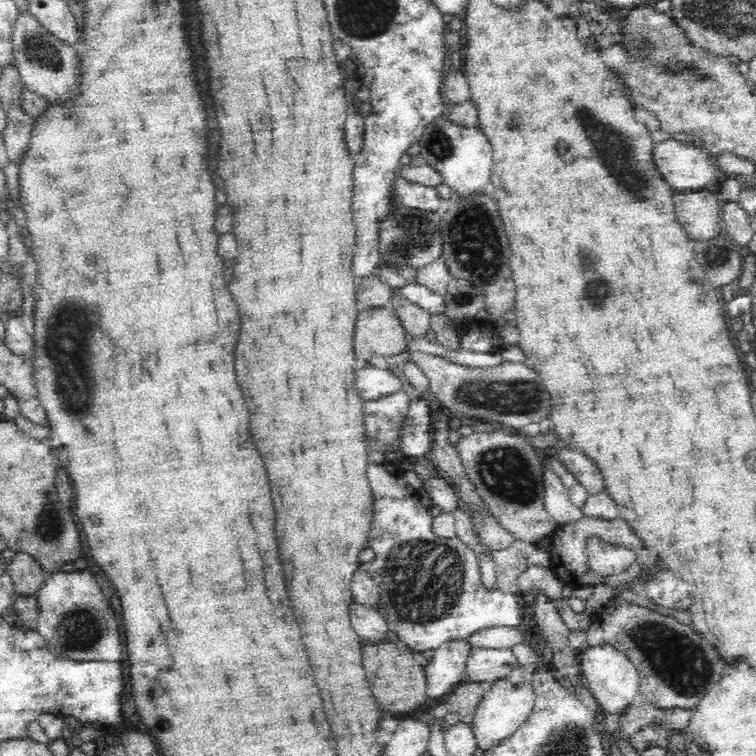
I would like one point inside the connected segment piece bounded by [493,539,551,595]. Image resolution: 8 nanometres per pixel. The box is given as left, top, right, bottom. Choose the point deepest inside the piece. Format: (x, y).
(520, 555)

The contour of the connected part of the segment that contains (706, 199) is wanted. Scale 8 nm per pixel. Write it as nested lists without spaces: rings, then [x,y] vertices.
[[[717,187],[698,191],[675,191],[676,218],[693,241],[710,240],[723,234],[722,199]]]

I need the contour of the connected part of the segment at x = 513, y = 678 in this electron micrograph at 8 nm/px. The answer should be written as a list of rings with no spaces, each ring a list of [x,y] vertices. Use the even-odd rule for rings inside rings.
[[[552,652],[544,653],[536,666],[522,666],[522,668],[516,666],[504,678],[490,683],[490,690],[479,702],[470,724],[475,734],[475,742],[480,750],[486,751],[494,745],[500,744],[504,738],[514,732],[515,728],[518,728],[519,724],[527,719],[535,703],[532,678],[540,666],[546,666],[552,662]]]

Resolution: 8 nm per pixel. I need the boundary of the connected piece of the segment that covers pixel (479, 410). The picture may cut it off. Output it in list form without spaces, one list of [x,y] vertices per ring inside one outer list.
[[[421,352],[412,358],[420,366],[420,375],[427,380],[426,387],[453,416],[471,417],[499,423],[504,429],[522,430],[528,424],[546,419],[552,408],[552,398],[542,384],[542,376],[524,363],[503,360],[496,366],[473,368]]]

